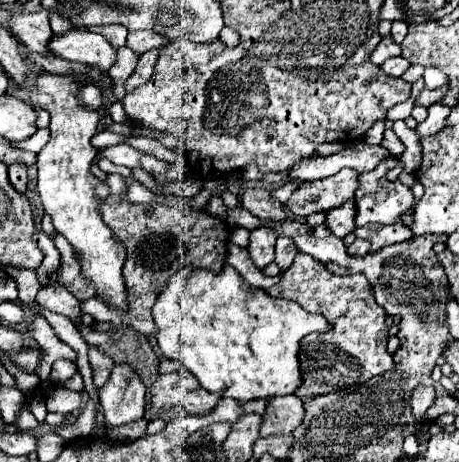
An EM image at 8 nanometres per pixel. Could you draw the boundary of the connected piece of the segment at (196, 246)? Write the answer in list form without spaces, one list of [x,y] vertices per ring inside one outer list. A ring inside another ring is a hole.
[[[126,181],[126,189],[120,195],[110,195],[108,201],[100,207],[102,211],[102,221],[110,227],[112,235],[124,243],[126,247],[126,263],[122,269],[124,285],[126,285],[126,301],[128,301],[128,311],[112,310],[108,307],[99,307],[99,300],[96,297],[81,302],[82,314],[90,314],[96,321],[111,322],[116,327],[130,327],[142,335],[156,335],[156,325],[152,321],[152,307],[160,295],[160,289],[168,283],[168,279],[178,273],[182,267],[192,267],[196,263],[196,269],[210,269],[220,273],[226,261],[226,247],[228,247],[228,237],[230,231],[224,225],[224,219],[212,217],[206,211],[194,211],[190,207],[170,207],[162,203],[130,203],[126,201],[130,181]]]

